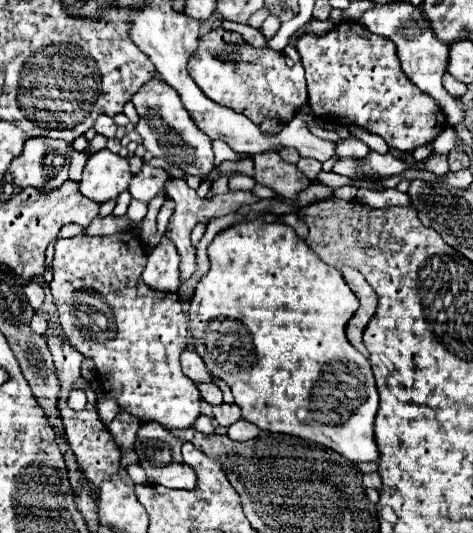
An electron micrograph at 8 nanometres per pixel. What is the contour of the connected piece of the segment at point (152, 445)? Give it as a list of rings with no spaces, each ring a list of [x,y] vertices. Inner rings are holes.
[[[146,423],[146,427],[140,427],[138,439],[136,439],[136,455],[140,457],[140,465],[144,467],[148,481],[164,485],[168,489],[194,489],[196,487],[196,471],[184,463],[180,453],[182,441],[174,437],[170,431],[166,431],[162,425]]]

